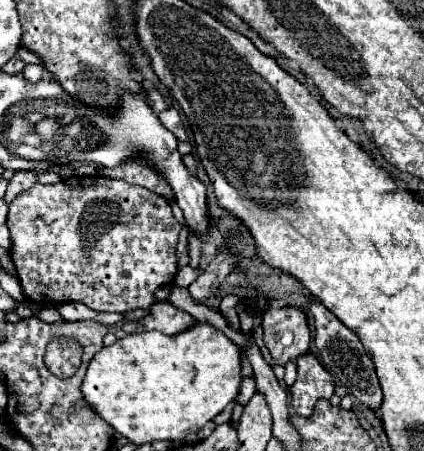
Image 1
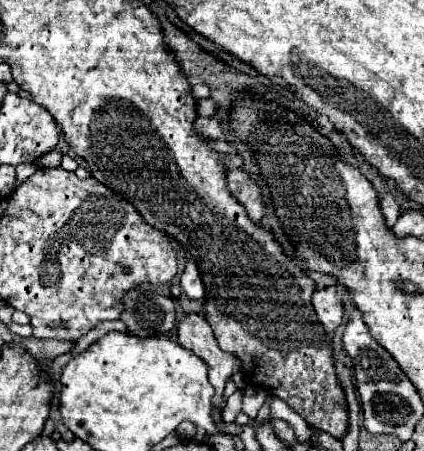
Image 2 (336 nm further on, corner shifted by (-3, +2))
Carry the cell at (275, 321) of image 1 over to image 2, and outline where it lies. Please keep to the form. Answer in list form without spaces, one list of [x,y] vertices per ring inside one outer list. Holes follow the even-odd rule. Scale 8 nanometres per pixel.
[[[335,285],[321,289],[321,291],[315,291],[313,307],[315,307],[319,321],[321,321],[321,325],[325,327],[327,333],[333,333],[343,323],[345,305],[343,305],[343,301],[339,301]]]

